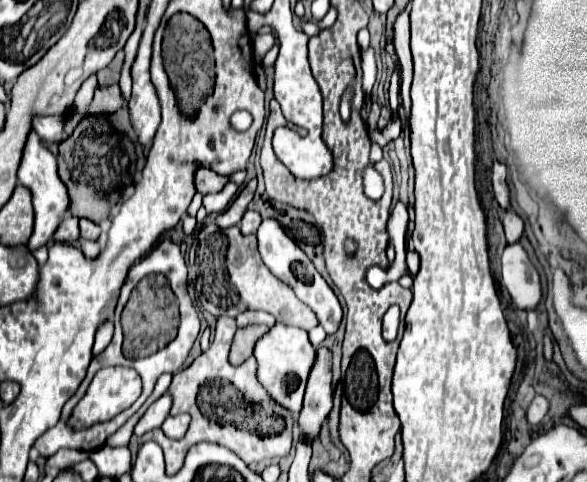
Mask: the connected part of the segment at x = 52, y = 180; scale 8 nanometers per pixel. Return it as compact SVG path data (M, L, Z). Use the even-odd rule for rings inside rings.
M31 130L23 148L23 158L17 170L17 178L19 182L31 190L33 194L33 210L35 210L35 226L33 226L33 234L27 242L27 248L31 252L35 252L39 246L45 246L51 242L53 232L57 230L59 222L67 216L67 208L69 208L69 194L65 184L61 182L59 174L57 174L57 158L55 154L51 154L45 144L37 138L37 134Z

